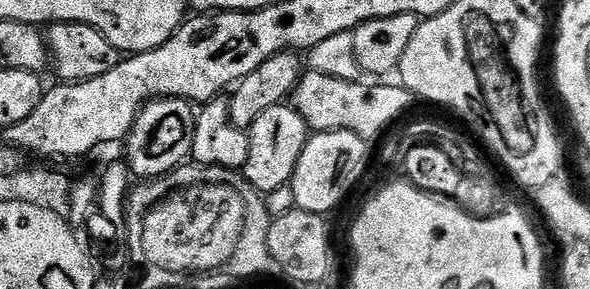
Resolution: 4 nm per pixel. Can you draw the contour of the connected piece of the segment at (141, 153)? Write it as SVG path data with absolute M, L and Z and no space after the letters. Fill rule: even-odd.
M149 100L130 130L126 163L136 178L155 178L173 172L191 157L196 129L196 112L187 100Z

